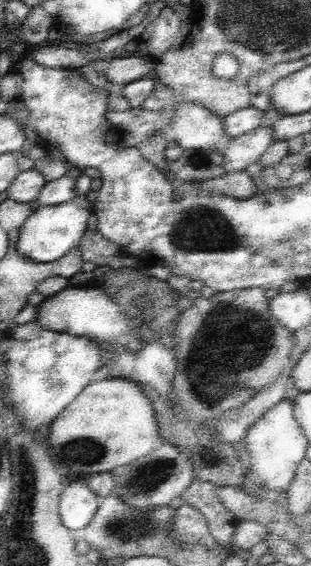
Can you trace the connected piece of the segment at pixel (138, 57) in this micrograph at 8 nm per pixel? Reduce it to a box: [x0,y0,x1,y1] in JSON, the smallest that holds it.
[105,51,153,87]

